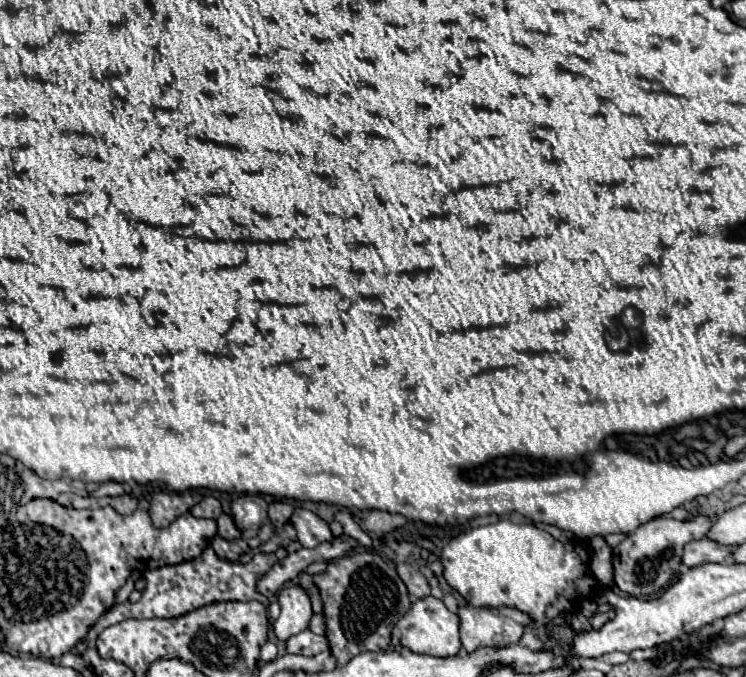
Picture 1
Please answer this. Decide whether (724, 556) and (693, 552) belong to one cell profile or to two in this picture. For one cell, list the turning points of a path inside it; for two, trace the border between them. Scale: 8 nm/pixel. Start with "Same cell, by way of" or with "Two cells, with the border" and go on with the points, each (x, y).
Same cell, by way of (709, 550)

